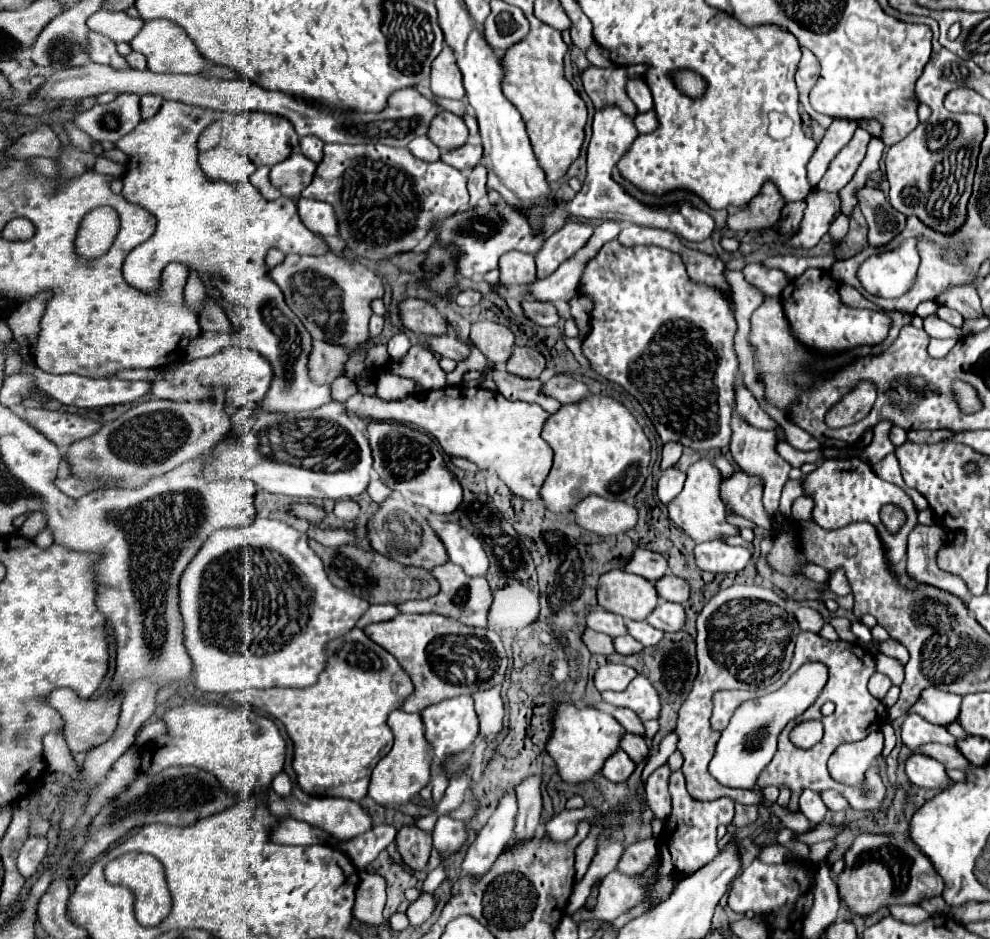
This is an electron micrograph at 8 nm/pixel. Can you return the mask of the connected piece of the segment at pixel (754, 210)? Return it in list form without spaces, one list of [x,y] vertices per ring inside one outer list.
[[[768,181],[746,207],[742,207],[740,211],[736,211],[734,215],[728,217],[726,225],[734,231],[770,229],[778,223],[784,205],[786,205],[786,201],[780,195],[778,187],[772,181]]]

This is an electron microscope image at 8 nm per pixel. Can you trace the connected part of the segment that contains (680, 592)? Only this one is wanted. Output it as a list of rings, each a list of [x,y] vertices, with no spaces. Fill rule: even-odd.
[[[666,573],[662,579],[656,581],[656,593],[664,601],[686,603],[690,587],[688,587],[688,583],[684,579],[680,579],[680,577],[672,575],[672,573]]]

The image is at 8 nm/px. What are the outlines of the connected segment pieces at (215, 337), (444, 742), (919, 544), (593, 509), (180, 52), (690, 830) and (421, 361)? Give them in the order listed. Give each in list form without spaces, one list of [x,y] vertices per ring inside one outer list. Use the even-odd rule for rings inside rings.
[[[164,101],[160,111],[152,119],[142,121],[134,131],[116,143],[116,147],[129,157],[128,168],[122,178],[122,195],[130,203],[138,203],[140,207],[154,213],[158,221],[154,235],[146,243],[142,243],[140,247],[134,247],[128,253],[124,261],[124,269],[122,269],[124,279],[136,289],[148,293],[148,289],[154,289],[158,285],[162,269],[172,261],[180,261],[196,273],[206,273],[212,285],[220,291],[222,299],[228,301],[240,315],[242,329],[238,331],[236,337],[226,337],[220,333],[202,333],[188,347],[186,359],[210,357],[214,351],[220,351],[222,347],[228,347],[228,345],[244,345],[248,349],[256,349],[264,357],[268,357],[274,369],[272,389],[268,391],[268,397],[260,403],[262,411],[298,413],[298,411],[316,409],[324,403],[330,403],[330,385],[314,385],[308,379],[306,363],[308,363],[308,353],[310,353],[310,335],[300,323],[300,319],[290,311],[290,307],[282,299],[280,287],[268,277],[268,267],[264,259],[270,249],[320,257],[320,255],[326,255],[330,247],[326,245],[322,237],[314,235],[312,231],[304,227],[304,223],[300,221],[296,213],[296,205],[292,199],[278,197],[274,201],[264,201],[260,193],[252,187],[250,179],[242,183],[222,183],[222,181],[210,181],[202,173],[198,165],[198,147],[196,147],[198,137],[206,127],[210,127],[214,121],[222,117],[224,113],[214,111],[214,109],[202,109],[202,107],[186,105],[178,101]]]
[[[458,695],[446,701],[440,701],[436,705],[430,705],[422,711],[422,723],[424,723],[424,735],[428,745],[432,747],[432,753],[438,761],[448,761],[452,755],[458,755],[466,749],[470,749],[478,737],[478,717],[474,711],[474,703],[470,695]]]
[[[916,525],[908,535],[908,575],[920,583],[926,583],[948,591],[968,602],[970,591],[958,576],[942,571],[936,565],[936,549],[947,541],[947,531],[938,525]]]
[[[590,495],[576,503],[574,521],[596,535],[628,533],[638,519],[638,511],[632,503],[610,501],[598,495]]]
[[[168,19],[146,21],[144,27],[140,29],[140,33],[132,39],[130,47],[134,51],[140,51],[142,55],[146,55],[148,69],[154,73],[192,73],[192,75],[196,75],[208,65],[202,59],[202,55],[198,53],[196,45],[184,33],[184,29],[180,25],[168,21]]]
[[[680,769],[670,775],[670,795],[672,795],[672,813],[666,817],[664,833],[660,837],[660,845],[666,849],[658,849],[662,865],[658,869],[658,881],[656,881],[656,885],[652,885],[652,889],[648,893],[648,897],[654,899],[654,905],[664,901],[672,893],[678,873],[694,873],[700,867],[704,867],[706,863],[714,861],[714,857],[720,855],[716,827],[730,825],[732,817],[734,817],[734,803],[724,797],[716,799],[712,803],[694,801],[684,787],[684,777],[682,777]]]
[[[412,345],[408,351],[408,357],[404,361],[388,361],[384,365],[384,371],[410,377],[424,389],[442,389],[446,387],[446,373],[440,369],[438,359],[432,355],[428,347]]]

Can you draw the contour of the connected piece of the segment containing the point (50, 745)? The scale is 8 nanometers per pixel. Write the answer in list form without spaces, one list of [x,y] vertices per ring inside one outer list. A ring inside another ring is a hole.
[[[52,731],[52,733],[44,735],[44,757],[46,757],[50,771],[62,771],[62,773],[68,773],[70,777],[76,779],[78,769],[72,759],[72,753],[68,751],[62,731],[56,731],[56,733]]]

